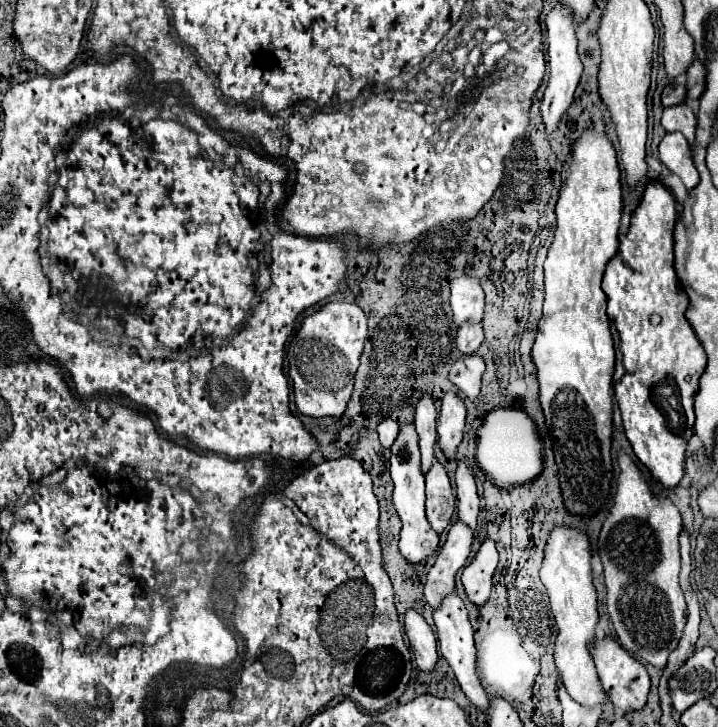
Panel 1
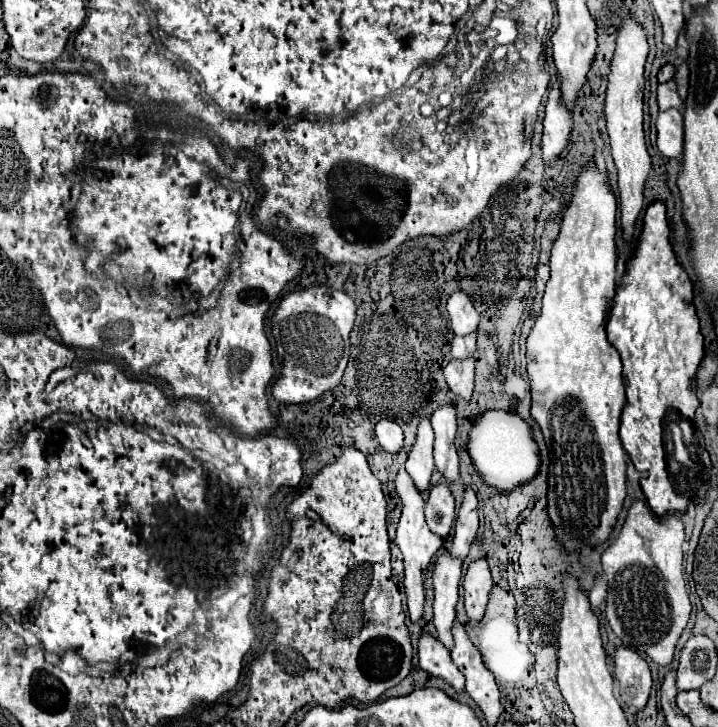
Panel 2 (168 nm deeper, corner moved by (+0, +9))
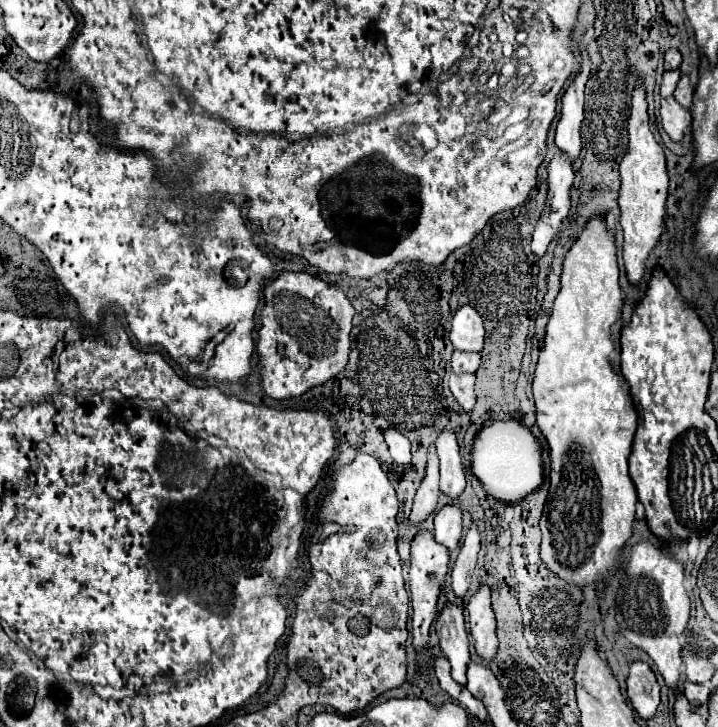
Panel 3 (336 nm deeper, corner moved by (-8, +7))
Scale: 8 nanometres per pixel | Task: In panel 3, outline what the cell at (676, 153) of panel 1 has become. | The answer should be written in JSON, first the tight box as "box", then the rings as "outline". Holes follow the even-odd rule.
{"box":[660,98,692,142],"outline":[[[664,98],[660,106],[662,114],[662,126],[672,142],[682,142],[684,130],[690,126],[692,116],[686,108],[682,108],[674,98]]]}

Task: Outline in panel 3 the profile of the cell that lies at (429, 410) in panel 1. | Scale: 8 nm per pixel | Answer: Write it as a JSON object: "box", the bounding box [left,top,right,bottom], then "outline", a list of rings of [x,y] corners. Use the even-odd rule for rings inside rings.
{"box":[410,444,440,524],"outline":[[[432,444],[428,448],[428,464],[426,464],[426,476],[414,496],[414,506],[412,506],[412,514],[410,514],[410,522],[412,524],[420,524],[424,522],[434,510],[436,510],[436,502],[440,496],[438,490],[438,454],[436,454],[436,446]]]}

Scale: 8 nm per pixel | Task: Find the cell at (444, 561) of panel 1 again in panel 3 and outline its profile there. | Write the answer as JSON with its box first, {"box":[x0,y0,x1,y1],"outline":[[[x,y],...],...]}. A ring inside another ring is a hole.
{"box":[436,604,470,684],"outline":[[[446,604],[436,620],[436,634],[440,638],[442,654],[452,664],[452,678],[458,684],[466,684],[466,666],[470,662],[468,634],[464,626],[462,608],[456,604]]]}

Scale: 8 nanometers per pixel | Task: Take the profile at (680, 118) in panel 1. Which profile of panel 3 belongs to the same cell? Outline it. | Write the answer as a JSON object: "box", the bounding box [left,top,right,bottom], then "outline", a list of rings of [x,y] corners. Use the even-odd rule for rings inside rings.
{"box":[660,70,680,98],"outline":[[[670,70],[670,72],[664,72],[662,86],[660,86],[660,94],[662,94],[662,98],[670,98],[670,96],[674,94],[678,80],[680,80],[680,70]]]}

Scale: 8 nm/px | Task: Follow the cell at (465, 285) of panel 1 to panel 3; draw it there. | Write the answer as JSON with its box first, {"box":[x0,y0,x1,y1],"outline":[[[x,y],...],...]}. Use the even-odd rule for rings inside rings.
{"box":[450,306,484,352],"outline":[[[462,306],[452,320],[450,340],[456,350],[480,352],[484,348],[484,326],[482,316],[472,306]]]}

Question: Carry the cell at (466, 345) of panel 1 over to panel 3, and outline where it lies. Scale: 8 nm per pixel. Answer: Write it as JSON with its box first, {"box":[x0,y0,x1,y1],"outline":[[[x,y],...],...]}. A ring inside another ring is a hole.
{"box":[452,350,480,374],"outline":[[[454,350],[454,354],[452,354],[452,370],[456,374],[460,374],[460,372],[476,372],[478,366],[480,366],[480,354]]]}

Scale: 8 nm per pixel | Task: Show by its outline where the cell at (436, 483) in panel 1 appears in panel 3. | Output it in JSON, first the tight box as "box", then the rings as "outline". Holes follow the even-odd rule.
{"box":[434,504,462,552],"outline":[[[446,504],[434,514],[434,538],[450,552],[458,546],[462,536],[462,510],[456,504]]]}

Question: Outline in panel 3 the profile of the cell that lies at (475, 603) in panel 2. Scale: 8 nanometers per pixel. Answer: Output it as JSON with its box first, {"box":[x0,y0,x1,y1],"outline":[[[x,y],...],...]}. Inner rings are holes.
{"box":[468,584,498,660],"outline":[[[480,584],[480,588],[472,594],[468,600],[468,618],[470,618],[470,634],[476,644],[476,652],[484,660],[492,660],[498,650],[498,638],[496,638],[496,620],[492,612],[490,602],[490,586]]]}

